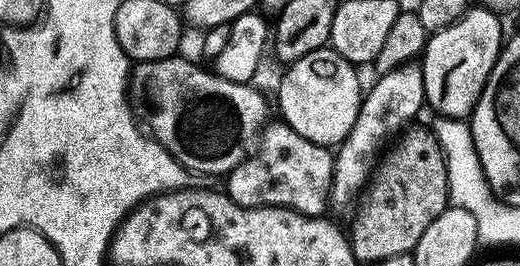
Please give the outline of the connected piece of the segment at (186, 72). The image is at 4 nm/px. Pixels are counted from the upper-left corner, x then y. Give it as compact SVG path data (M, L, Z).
M178 54L164 60L144 60L133 68L133 88L139 91L137 112L151 123L149 132L168 152L177 153L175 138L175 116L179 116L179 108L183 108L183 92L191 92L191 84L199 88L199 92L223 92L223 96L231 96L235 104L239 104L239 112L243 112L243 124L247 124L247 132L262 133L268 123L267 100L251 84L234 84L221 79L214 71L206 72L203 66L193 61L186 61Z

